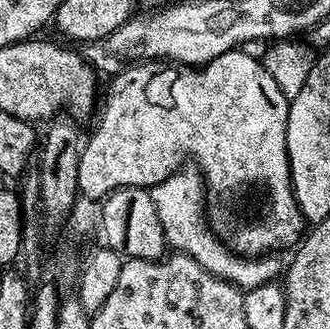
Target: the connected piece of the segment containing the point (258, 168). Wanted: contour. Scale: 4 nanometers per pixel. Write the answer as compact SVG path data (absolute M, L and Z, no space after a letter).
M236 48L225 52L224 55L217 56L216 59L210 61L209 64L202 70L192 67L182 67L177 70L175 66L162 63L160 68L158 68L158 73L154 73L154 69L141 69L139 65L133 65L131 69L125 69L123 73L117 73L116 76L109 78L108 84L110 84L110 86L108 86L107 89L105 86L104 96L100 101L100 112L97 114L96 120L93 122L93 124L95 123L94 130L91 131L90 138L85 138L84 144L82 146L82 154L80 155L80 179L78 180L79 194L81 194L83 198L98 197L97 199L105 199L106 196L110 193L114 193L117 189L123 189L124 187L140 187L141 189L150 189L155 185L159 185L161 181L168 179L173 175L173 173L176 173L179 169L183 168L183 166L189 162L186 161L189 159L189 157L194 157L195 162L193 161L193 164L200 170L204 178L204 184L208 190L208 205L212 210L212 213L214 209L215 225L212 225L213 232L217 234L217 236L221 238L221 240L225 242L229 248L233 249L239 257L260 257L263 255L274 255L279 251L282 251L278 249L286 249L289 247L289 245L291 245L291 247L297 246L304 237L304 228L302 229L302 225L304 226L304 218L296 201L296 195L294 194L294 184L290 178L290 160L288 159L288 147L286 146L286 128L288 127L288 111L290 110L290 100L284 95L284 93L282 93L280 87L278 87L278 84L276 84L274 77L272 77L272 75L270 75L270 73L268 73L267 69L264 67L263 62L257 56L255 58L254 56L246 53L246 51L247 50L241 48Z

